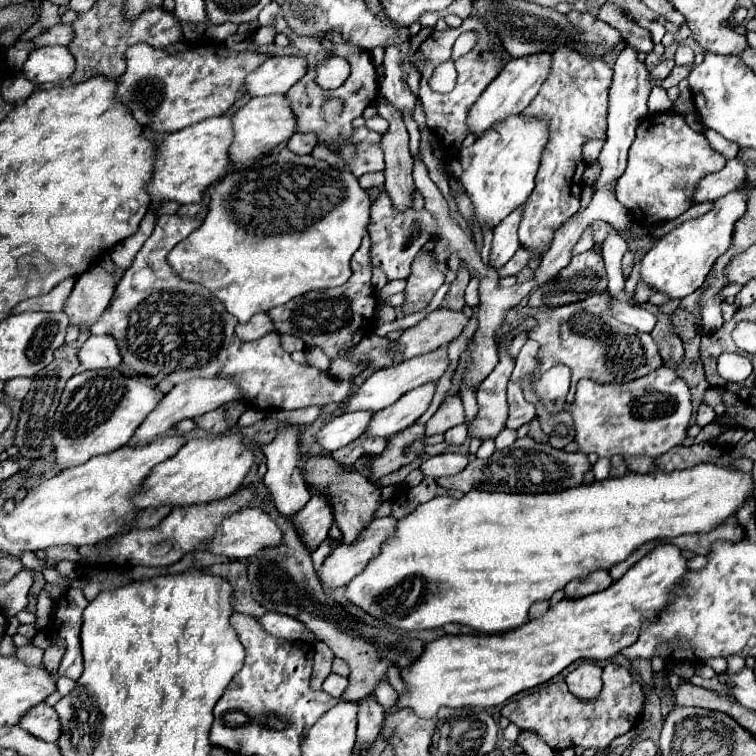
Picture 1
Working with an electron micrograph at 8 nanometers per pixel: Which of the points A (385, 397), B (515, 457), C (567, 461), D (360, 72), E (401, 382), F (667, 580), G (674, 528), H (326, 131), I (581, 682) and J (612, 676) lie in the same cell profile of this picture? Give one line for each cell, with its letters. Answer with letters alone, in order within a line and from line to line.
A E
B C
D H
F
G
I
J

